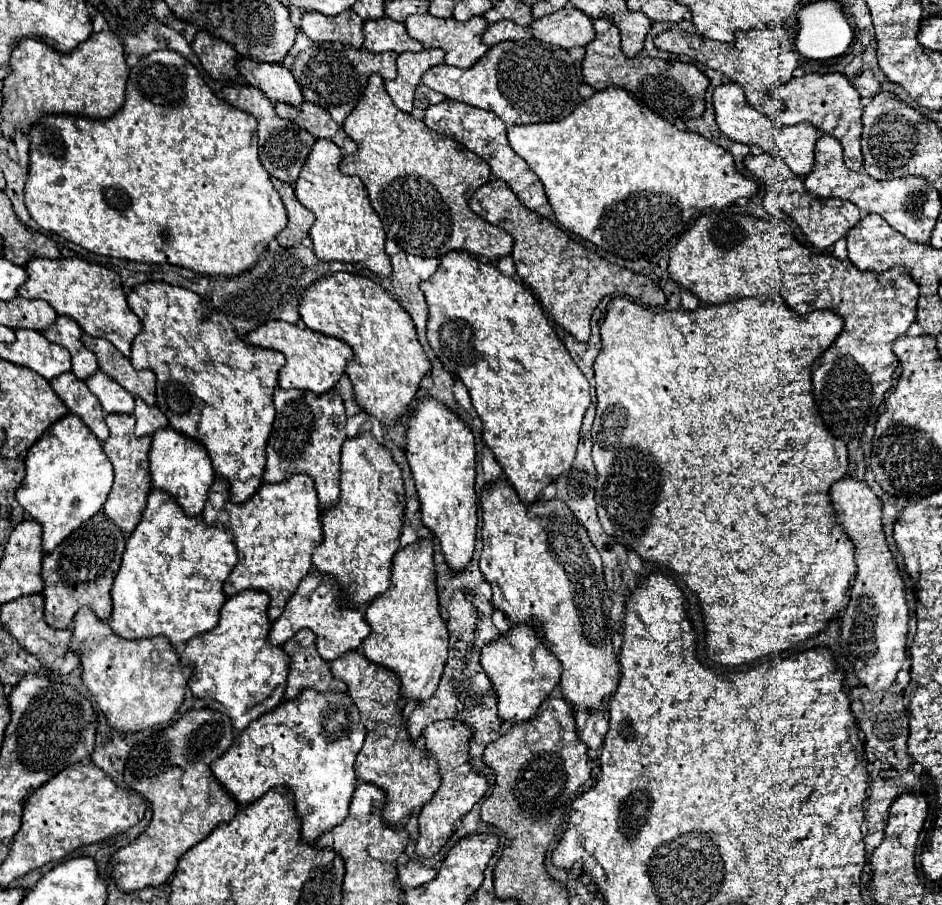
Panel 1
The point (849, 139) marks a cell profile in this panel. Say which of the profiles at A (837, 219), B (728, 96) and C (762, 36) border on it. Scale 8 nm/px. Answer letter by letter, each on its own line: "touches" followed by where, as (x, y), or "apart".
A: apart
B: touches (798, 123)
C: touches (777, 84)

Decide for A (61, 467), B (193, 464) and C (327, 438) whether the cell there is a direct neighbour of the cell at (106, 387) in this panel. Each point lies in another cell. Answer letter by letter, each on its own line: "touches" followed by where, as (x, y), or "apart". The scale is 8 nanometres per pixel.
A: apart
B: apart
C: apart

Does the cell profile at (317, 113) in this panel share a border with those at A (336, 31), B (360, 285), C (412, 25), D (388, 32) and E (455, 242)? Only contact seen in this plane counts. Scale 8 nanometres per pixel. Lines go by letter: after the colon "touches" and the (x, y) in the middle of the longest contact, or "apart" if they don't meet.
A: apart
B: apart
C: apart
D: apart
E: touches (352, 140)

